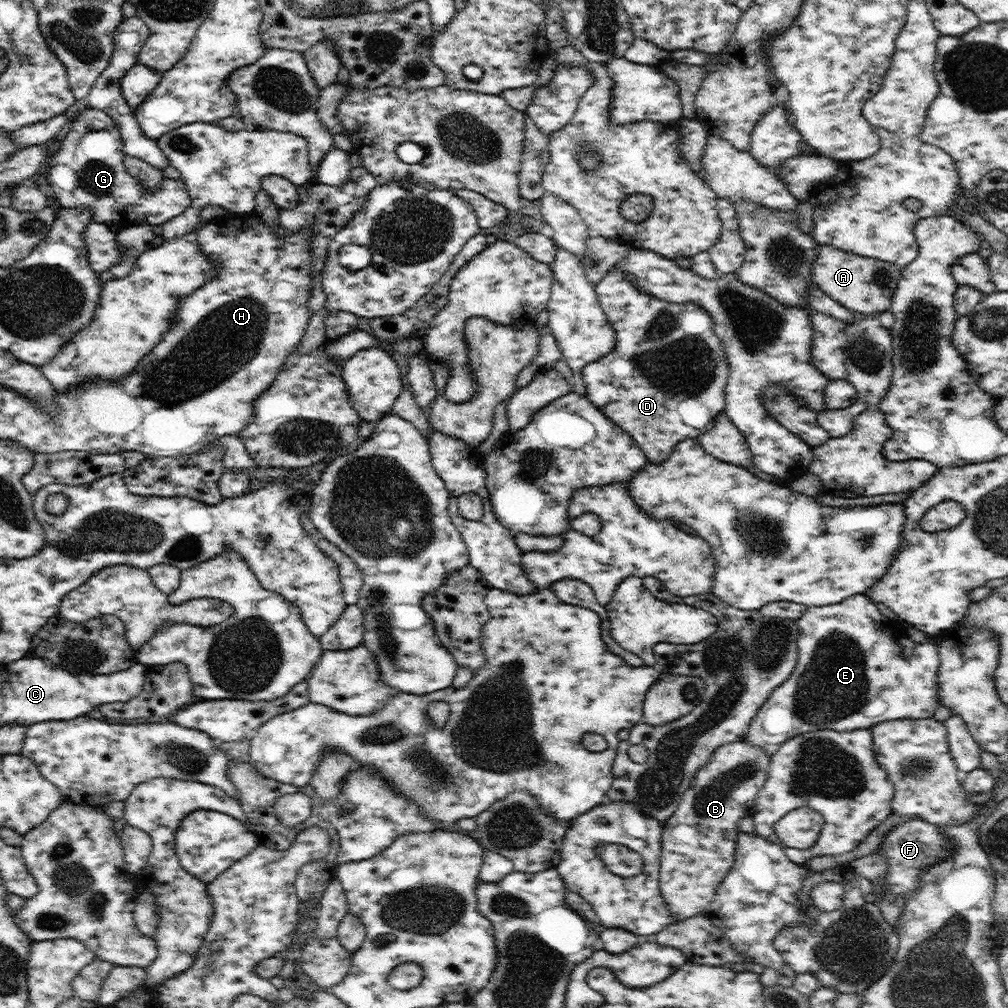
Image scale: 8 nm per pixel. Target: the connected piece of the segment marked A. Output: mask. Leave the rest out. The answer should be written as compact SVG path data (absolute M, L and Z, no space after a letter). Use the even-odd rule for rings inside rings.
M820 245L816 260L812 264L812 280L820 290L855 315L877 315L889 310L896 283L902 272L898 266L890 262L874 262L874 260L876 258L862 258L862 256L846 254L844 250L834 250L830 246Z

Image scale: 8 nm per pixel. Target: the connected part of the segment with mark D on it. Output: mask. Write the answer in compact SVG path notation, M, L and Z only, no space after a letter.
M614 266L595 286L598 302L614 327L614 351L582 369L586 398L614 424L630 434L644 451L648 462L662 464L670 458L674 446L686 437L697 437L712 429L716 415L726 405L726 382L730 368L713 326L712 317L692 302L672 304L660 300L626 280L626 274Z

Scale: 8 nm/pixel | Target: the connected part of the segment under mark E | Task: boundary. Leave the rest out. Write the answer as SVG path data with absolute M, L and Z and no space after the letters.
M856 594L827 606L806 607L804 615L796 622L799 630L796 666L758 710L742 738L744 742L760 748L776 748L804 732L870 729L878 722L934 717L941 702L937 679L940 663L935 640L930 638L922 644L912 642L907 633L909 625L886 618L865 594Z

